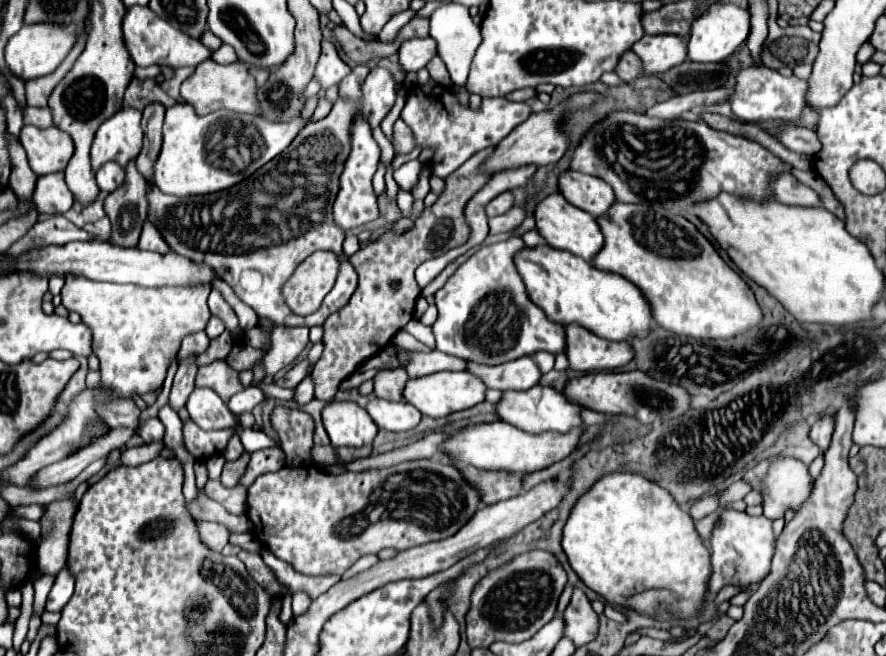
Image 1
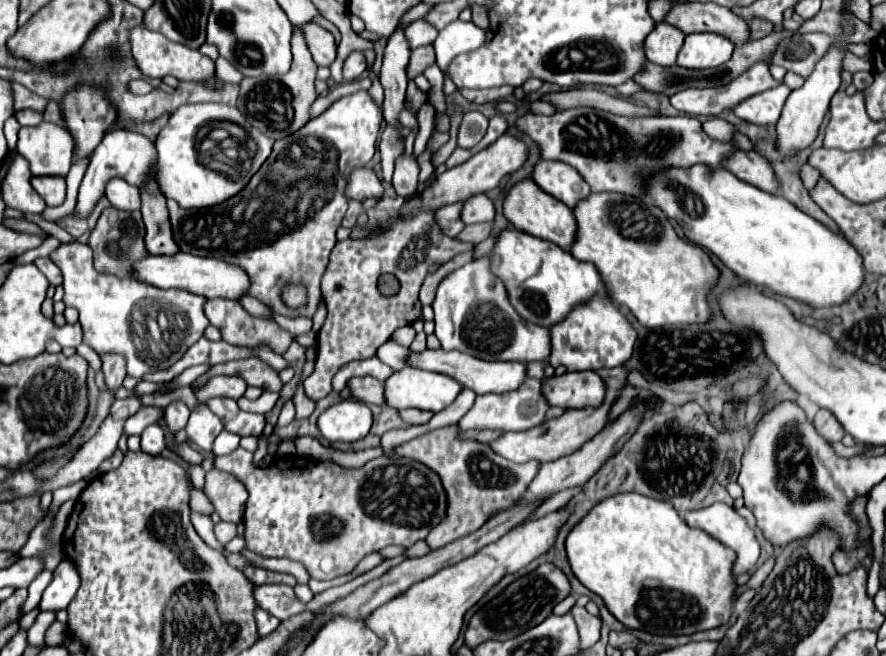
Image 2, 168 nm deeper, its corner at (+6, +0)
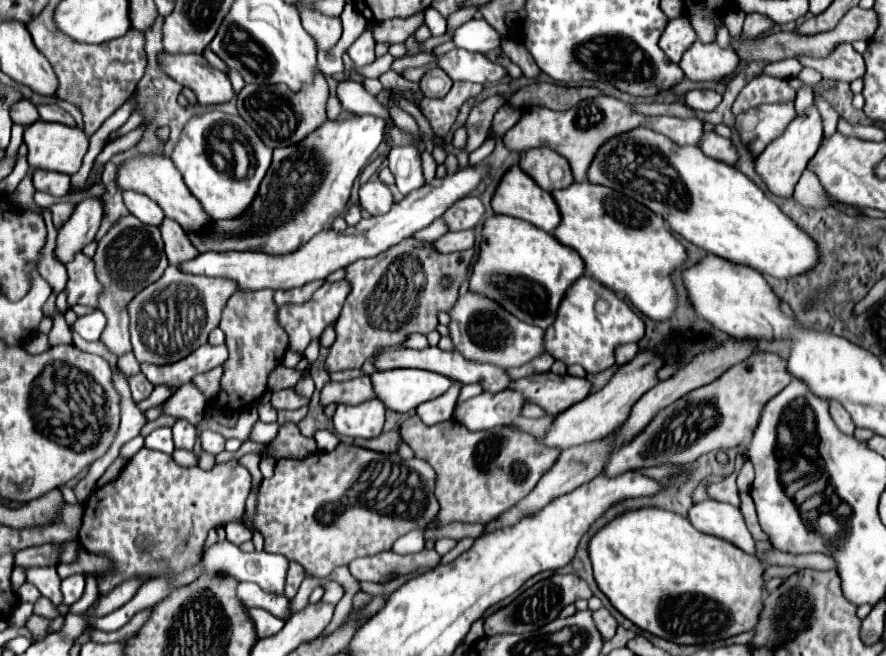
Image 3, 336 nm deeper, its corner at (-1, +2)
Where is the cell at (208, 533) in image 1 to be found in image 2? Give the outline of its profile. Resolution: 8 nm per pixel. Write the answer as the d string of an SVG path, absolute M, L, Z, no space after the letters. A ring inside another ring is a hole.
M221 521L221 523L215 525L215 535L217 535L217 539L225 545L225 543L229 543L229 541L237 535L237 525L235 525L235 523L225 523L225 521Z

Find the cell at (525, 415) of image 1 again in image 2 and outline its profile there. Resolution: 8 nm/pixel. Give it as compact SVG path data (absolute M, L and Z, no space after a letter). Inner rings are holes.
M525 379L525 383L509 393L487 393L477 395L475 405L467 411L467 415L459 421L459 427L465 429L499 429L499 431L525 431L529 427L537 427L545 421L545 411L549 409L547 401L541 395L539 379Z

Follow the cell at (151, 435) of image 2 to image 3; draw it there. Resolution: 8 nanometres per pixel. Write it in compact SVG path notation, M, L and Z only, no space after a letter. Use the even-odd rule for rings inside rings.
M170 427L154 429L154 431L146 437L146 447L170 455L170 453L174 451L174 443L172 443L172 431L170 431Z

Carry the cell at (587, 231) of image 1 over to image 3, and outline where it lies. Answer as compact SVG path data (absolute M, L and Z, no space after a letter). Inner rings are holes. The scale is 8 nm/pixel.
M514 165L502 179L502 183L498 185L494 197L492 197L492 209L500 215L510 215L510 217L518 217L518 219L524 219L532 225L536 225L538 229L544 229L546 233L554 233L554 229L560 225L562 221L562 215L560 215L560 209L554 201L554 197L540 189L532 177L528 177L518 165Z

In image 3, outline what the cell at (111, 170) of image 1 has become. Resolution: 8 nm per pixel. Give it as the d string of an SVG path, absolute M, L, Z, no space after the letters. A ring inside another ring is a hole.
M122 191L124 195L124 203L128 207L128 211L138 217L144 223L150 225L160 225L160 221L164 219L164 211L160 209L160 205L156 201L152 201L150 197L138 193L138 191Z

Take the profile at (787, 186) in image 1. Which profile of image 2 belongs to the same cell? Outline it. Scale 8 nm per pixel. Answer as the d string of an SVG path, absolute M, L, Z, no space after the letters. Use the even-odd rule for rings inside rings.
M737 149L729 159L725 159L725 169L731 171L735 177L767 191L767 193L777 193L779 183L775 179L775 173L769 165L769 161L755 151L743 151Z

